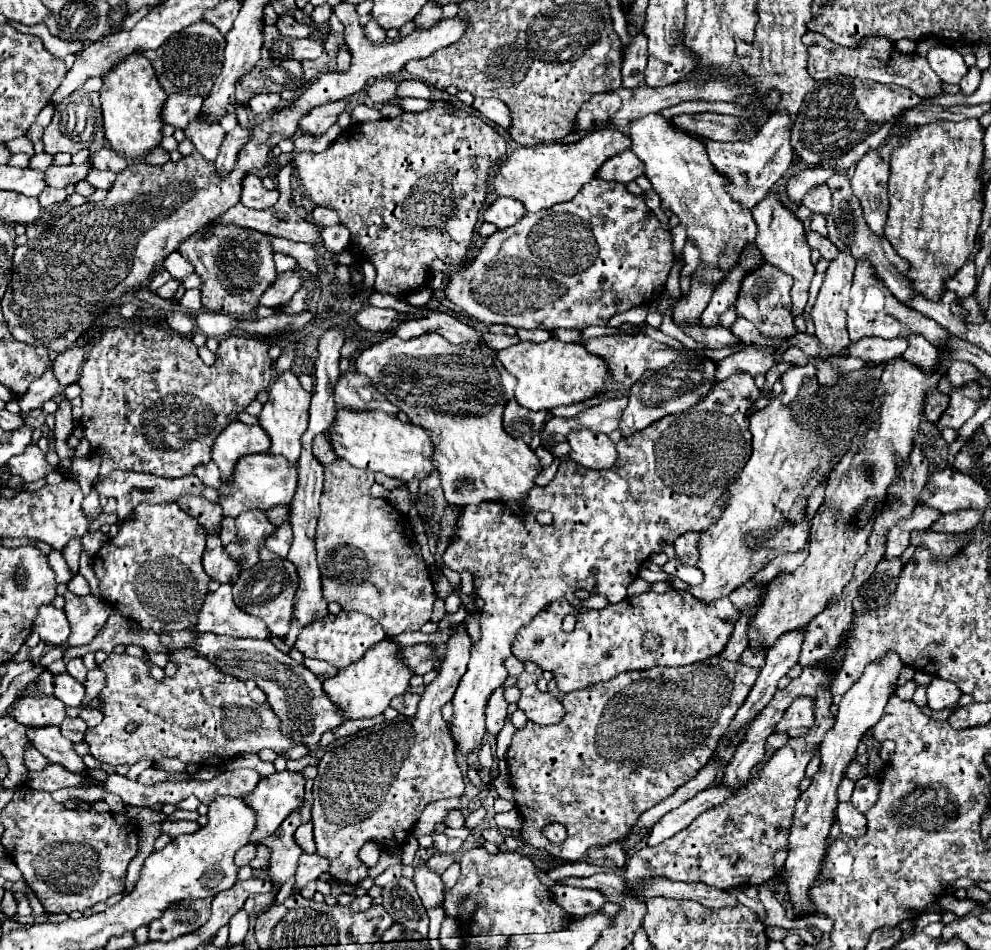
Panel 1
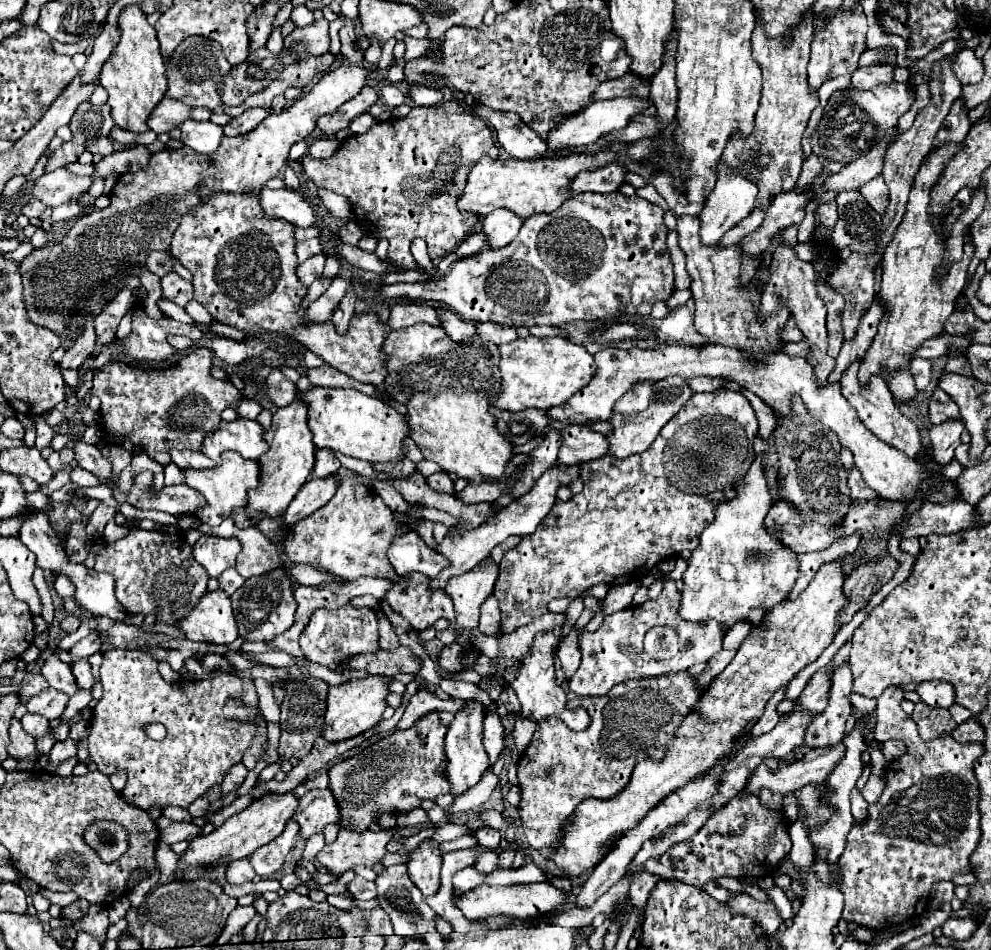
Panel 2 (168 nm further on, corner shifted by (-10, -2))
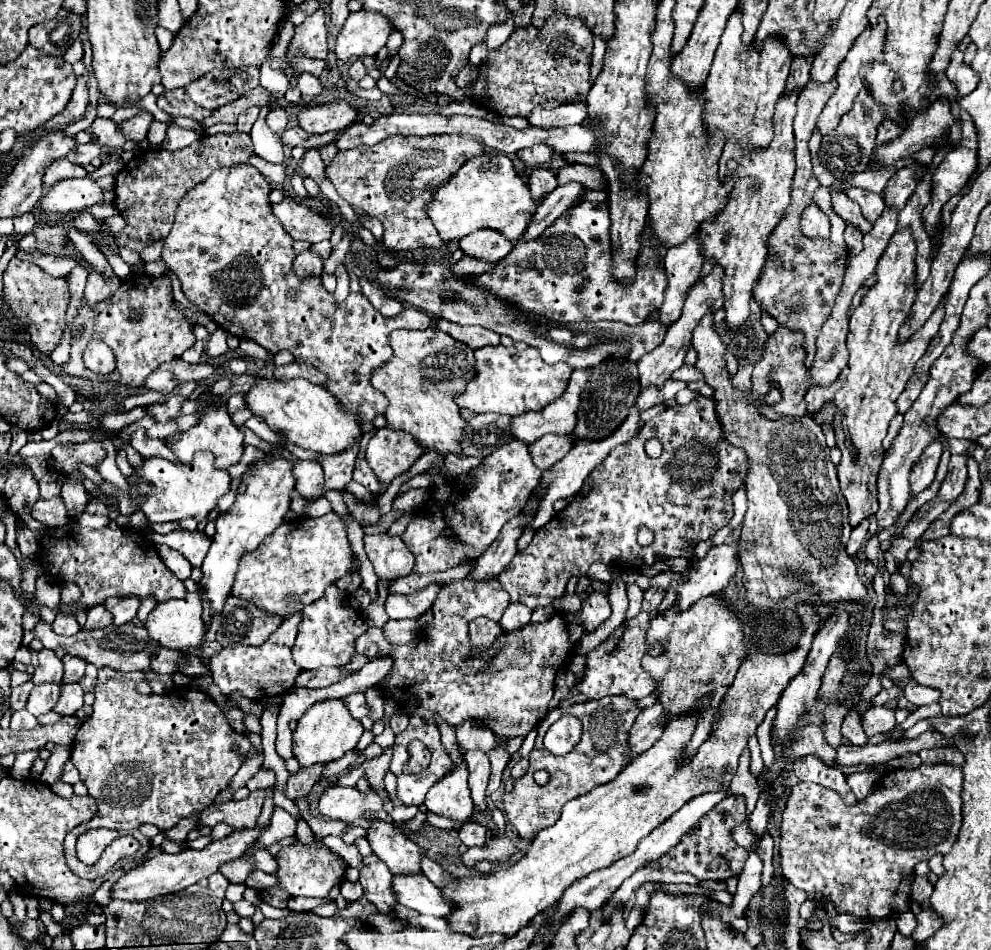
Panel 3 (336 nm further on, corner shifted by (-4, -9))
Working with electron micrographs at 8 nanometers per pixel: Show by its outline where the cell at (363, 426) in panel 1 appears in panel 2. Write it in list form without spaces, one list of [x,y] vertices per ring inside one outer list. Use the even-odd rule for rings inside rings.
[[[313,386],[309,392],[299,392],[301,402],[307,404],[307,424],[317,448],[329,448],[345,456],[367,462],[389,462],[403,458],[403,438],[409,436],[405,416],[401,416],[387,402],[361,394],[353,388],[325,388]]]

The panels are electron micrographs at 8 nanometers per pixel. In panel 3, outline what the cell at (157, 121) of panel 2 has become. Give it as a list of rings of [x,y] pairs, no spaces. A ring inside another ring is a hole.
[[[141,111],[141,113],[135,115],[133,119],[123,121],[123,123],[119,123],[119,125],[121,125],[121,131],[123,131],[123,135],[125,135],[127,139],[139,143],[139,141],[147,139],[147,131],[149,131],[151,123],[153,123],[153,115],[151,115],[149,111]]]

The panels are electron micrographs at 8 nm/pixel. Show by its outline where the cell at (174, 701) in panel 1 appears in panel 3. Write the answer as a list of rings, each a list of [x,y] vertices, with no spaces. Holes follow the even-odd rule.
[[[99,669],[99,677],[95,683],[95,703],[93,715],[83,721],[77,731],[73,743],[71,763],[77,767],[81,781],[87,785],[89,795],[97,799],[97,813],[93,819],[75,827],[65,837],[65,855],[67,865],[85,879],[103,877],[117,861],[133,855],[139,849],[139,843],[133,835],[117,837],[101,855],[95,865],[85,865],[77,859],[75,843],[83,831],[97,828],[108,829],[135,829],[143,823],[153,823],[159,829],[167,831],[177,825],[183,817],[191,813],[207,809],[215,795],[229,785],[229,781],[239,770],[243,757],[247,753],[232,753],[235,746],[240,747],[245,737],[235,733],[227,723],[225,716],[217,717],[215,701],[197,689],[171,689],[163,695],[141,695],[137,685],[145,679],[141,671],[131,673],[115,673],[115,669]]]

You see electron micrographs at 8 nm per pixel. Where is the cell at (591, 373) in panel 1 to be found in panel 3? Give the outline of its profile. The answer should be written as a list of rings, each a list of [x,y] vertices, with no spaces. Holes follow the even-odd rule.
[[[481,347],[475,351],[477,359],[477,377],[469,381],[463,395],[455,397],[459,407],[471,409],[475,413],[505,413],[505,415],[523,415],[527,411],[539,411],[551,401],[563,395],[567,381],[573,369],[567,363],[547,365],[543,363],[539,349],[529,347],[521,355],[515,355],[511,347]]]

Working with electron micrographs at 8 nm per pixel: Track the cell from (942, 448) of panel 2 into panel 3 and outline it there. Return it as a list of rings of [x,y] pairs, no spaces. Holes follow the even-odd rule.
[[[933,441],[931,445],[927,445],[927,449],[921,453],[919,461],[913,465],[911,469],[911,495],[917,495],[919,491],[927,489],[933,481],[935,481],[935,473],[937,473],[937,465],[941,461],[941,453],[943,453],[943,443]]]

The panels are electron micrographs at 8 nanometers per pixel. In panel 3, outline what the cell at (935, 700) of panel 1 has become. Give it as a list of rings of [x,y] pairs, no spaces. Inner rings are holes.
[[[909,681],[907,687],[905,687],[905,697],[907,697],[915,707],[921,707],[921,705],[937,703],[937,701],[939,701],[939,691],[937,691],[937,689],[927,689],[927,687],[915,685],[915,681]]]

